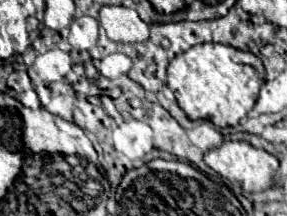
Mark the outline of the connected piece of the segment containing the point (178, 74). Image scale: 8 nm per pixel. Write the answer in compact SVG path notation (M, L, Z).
M197 44L177 54L167 66L167 86L189 120L211 120L215 126L237 126L255 106L263 78L251 64L261 64L251 52L225 44Z

